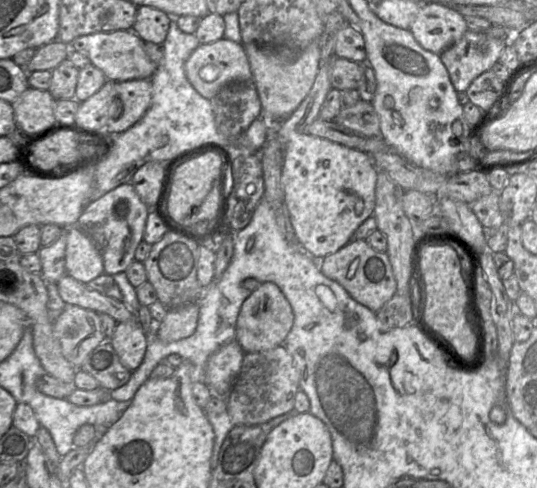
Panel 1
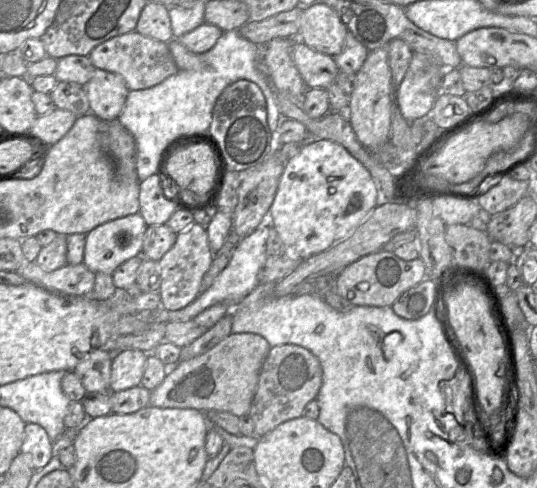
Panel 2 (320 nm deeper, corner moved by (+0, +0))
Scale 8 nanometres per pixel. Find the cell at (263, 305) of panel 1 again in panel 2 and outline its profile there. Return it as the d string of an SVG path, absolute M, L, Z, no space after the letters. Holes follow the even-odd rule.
M316 139L286 163L268 219L282 240L288 258L305 260L349 236L377 206L377 198L374 179L356 158L334 141Z

